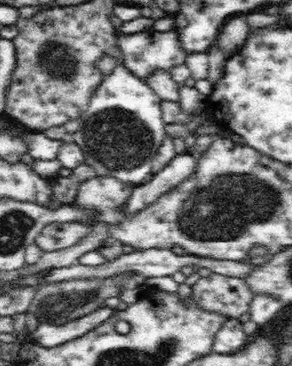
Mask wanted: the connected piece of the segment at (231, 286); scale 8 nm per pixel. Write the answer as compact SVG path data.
M214 272L207 277L194 278L191 282L192 296L198 302L202 310L218 312L230 318L239 318L242 313L248 313L250 301L252 301L252 290L242 278L218 275Z

